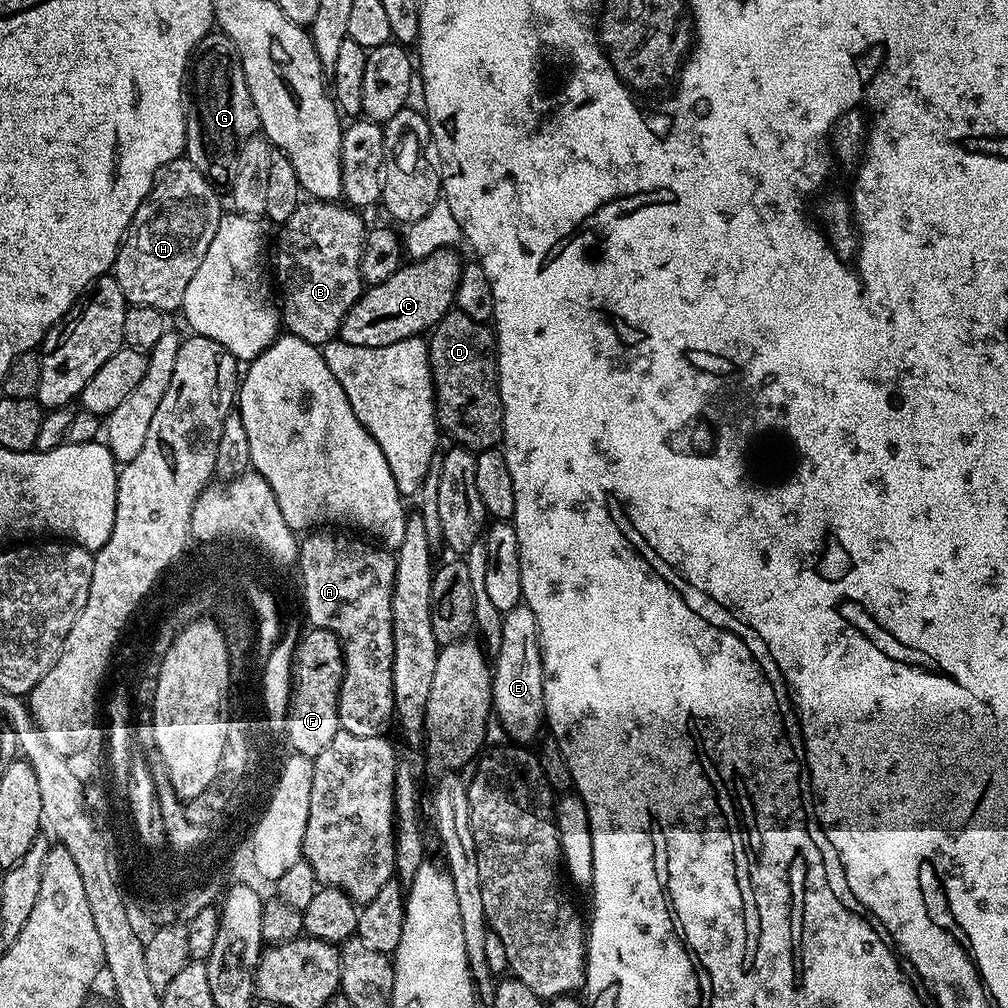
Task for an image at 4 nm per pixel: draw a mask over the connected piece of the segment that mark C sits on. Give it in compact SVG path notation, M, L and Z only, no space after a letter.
M451 247L438 249L436 253L414 259L413 264L405 263L386 282L373 284L361 292L360 297L350 306L346 318L342 318L338 338L350 346L390 346L394 342L402 342L411 336L427 333L453 307L456 298L456 287L460 281L462 259L458 251Z

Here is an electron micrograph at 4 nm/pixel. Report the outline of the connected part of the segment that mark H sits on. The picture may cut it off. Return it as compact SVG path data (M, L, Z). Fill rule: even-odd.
M187 158L171 160L156 171L152 189L146 194L142 206L138 206L128 231L124 233L120 253L116 255L114 275L129 305L150 306L165 314L171 314L183 305L186 286L190 278L194 278L198 266L202 266L202 258L206 258L206 250L210 250L210 242L214 242L222 215L220 196L204 175Z

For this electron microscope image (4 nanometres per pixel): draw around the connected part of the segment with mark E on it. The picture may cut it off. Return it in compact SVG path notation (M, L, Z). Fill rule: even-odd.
M525 603L514 606L514 610L503 613L501 622L502 644L500 652L494 656L494 671L492 674L492 706L495 719L507 732L507 739L520 746L531 745L531 740L539 734L540 728L545 727L544 719L544 671L540 657L540 639L538 626L534 618L534 610L530 610Z

